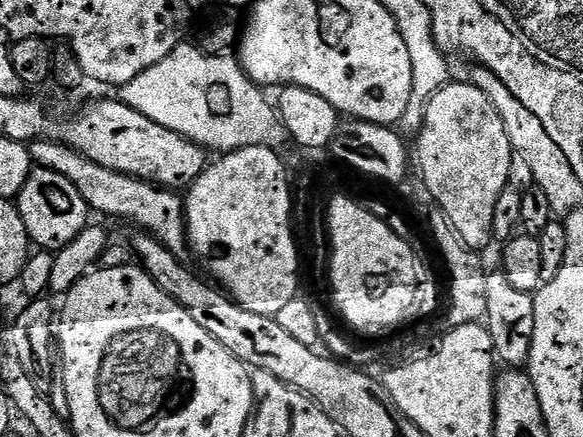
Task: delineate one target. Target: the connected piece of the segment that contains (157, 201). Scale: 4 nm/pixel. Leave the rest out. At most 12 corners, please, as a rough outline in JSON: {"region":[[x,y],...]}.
{"region":[[53,140],[36,166],[67,177],[90,212],[130,219],[172,255],[187,251],[176,190],[124,175]]}

